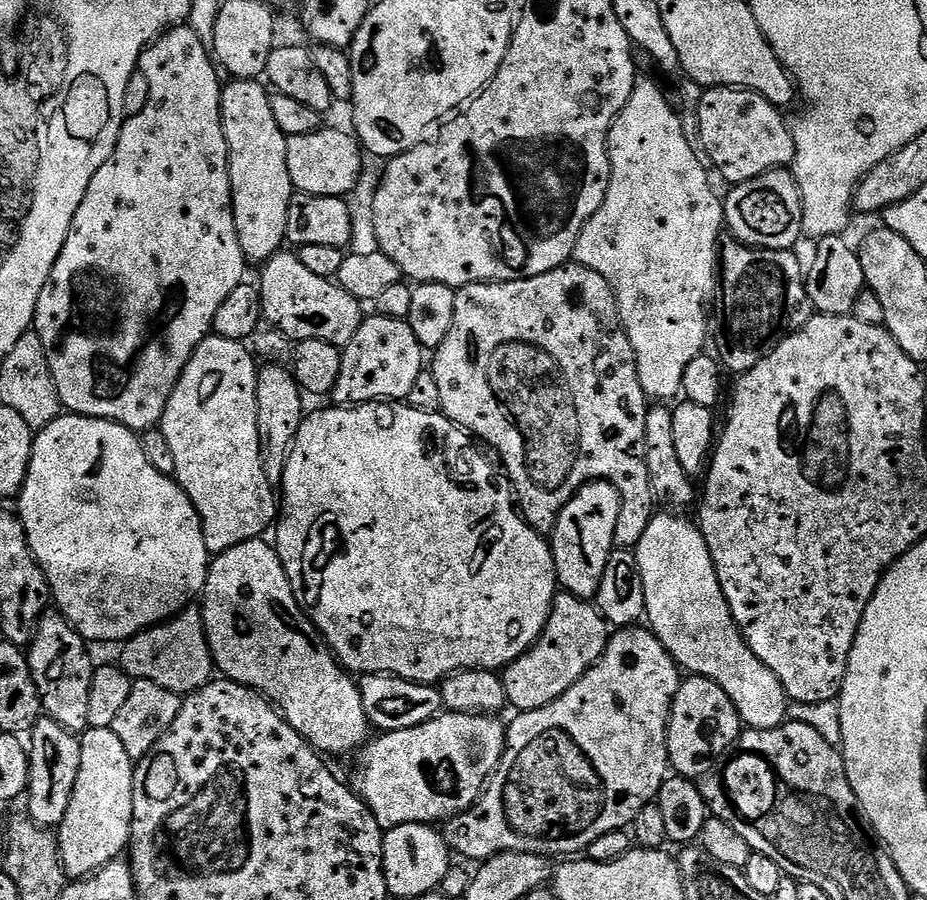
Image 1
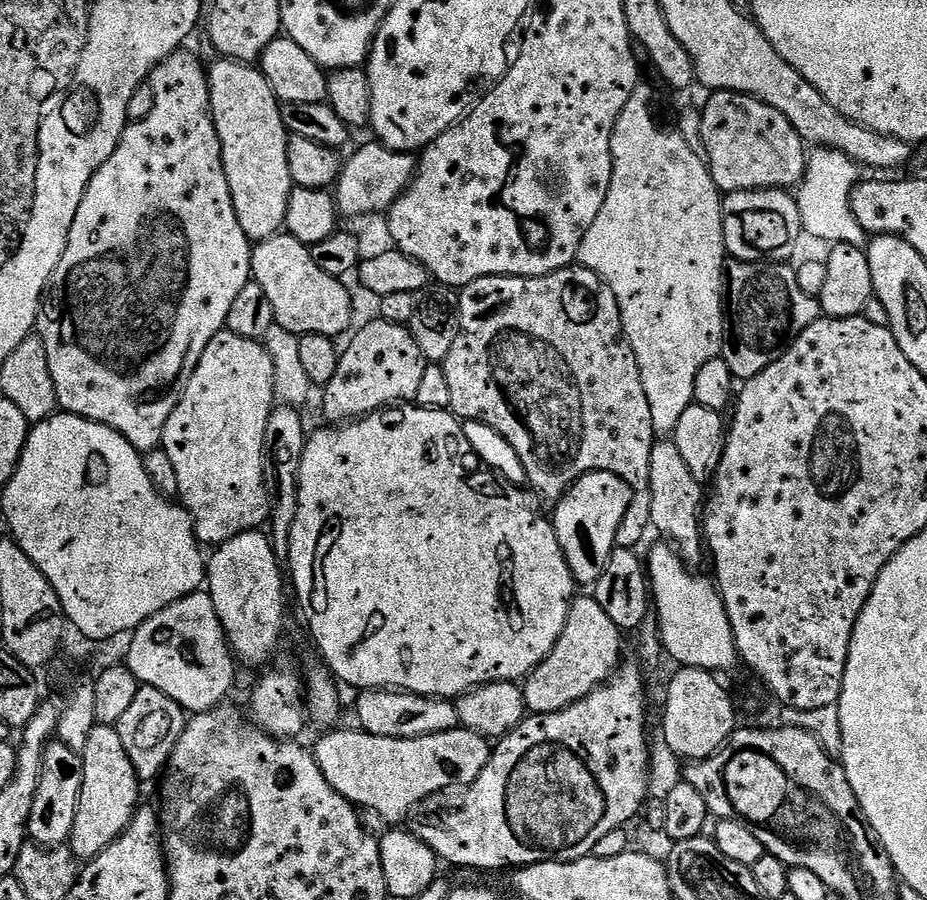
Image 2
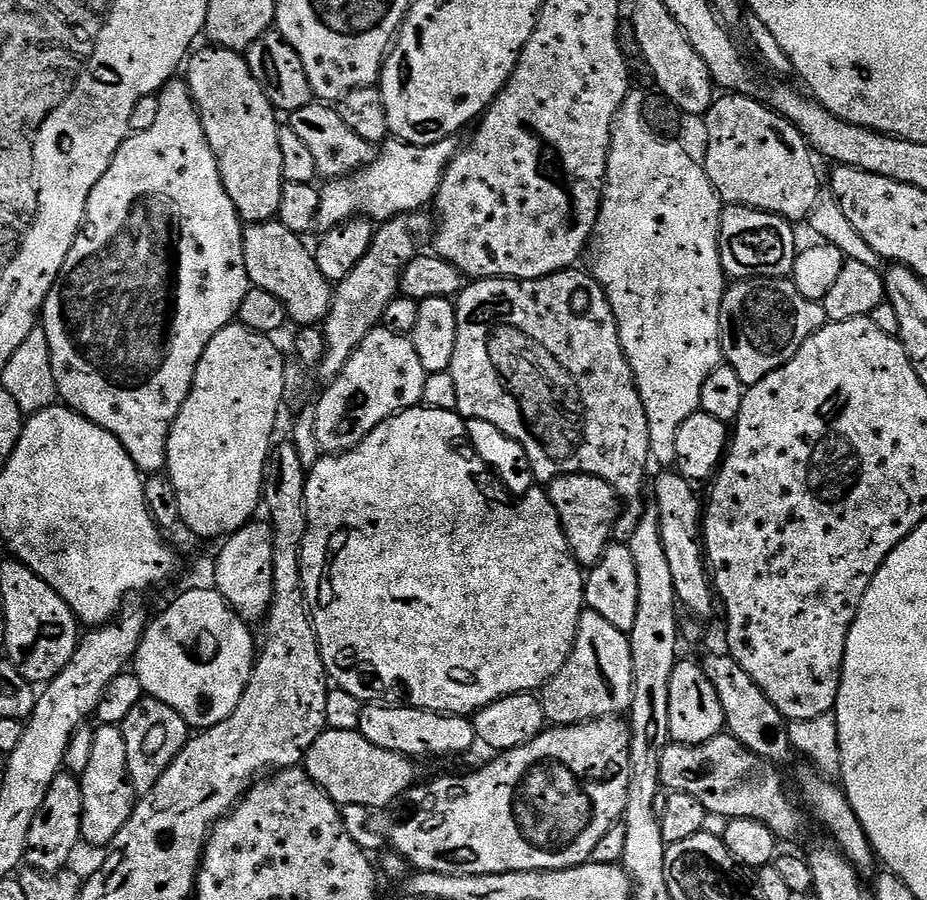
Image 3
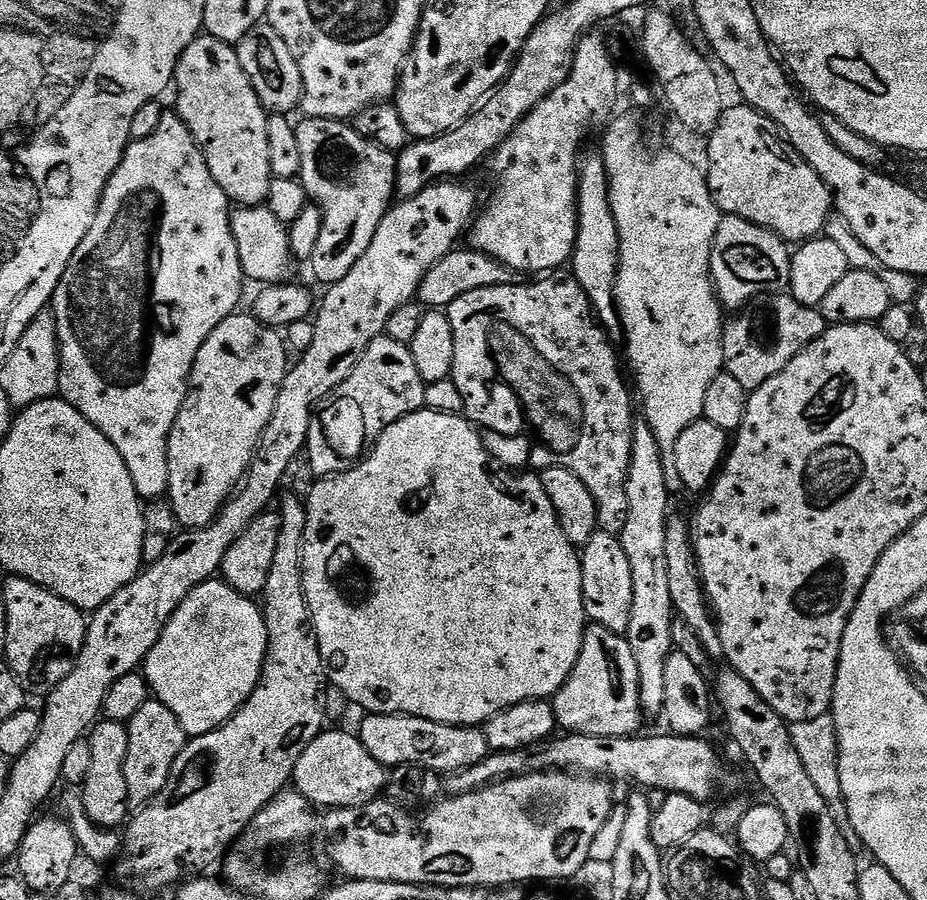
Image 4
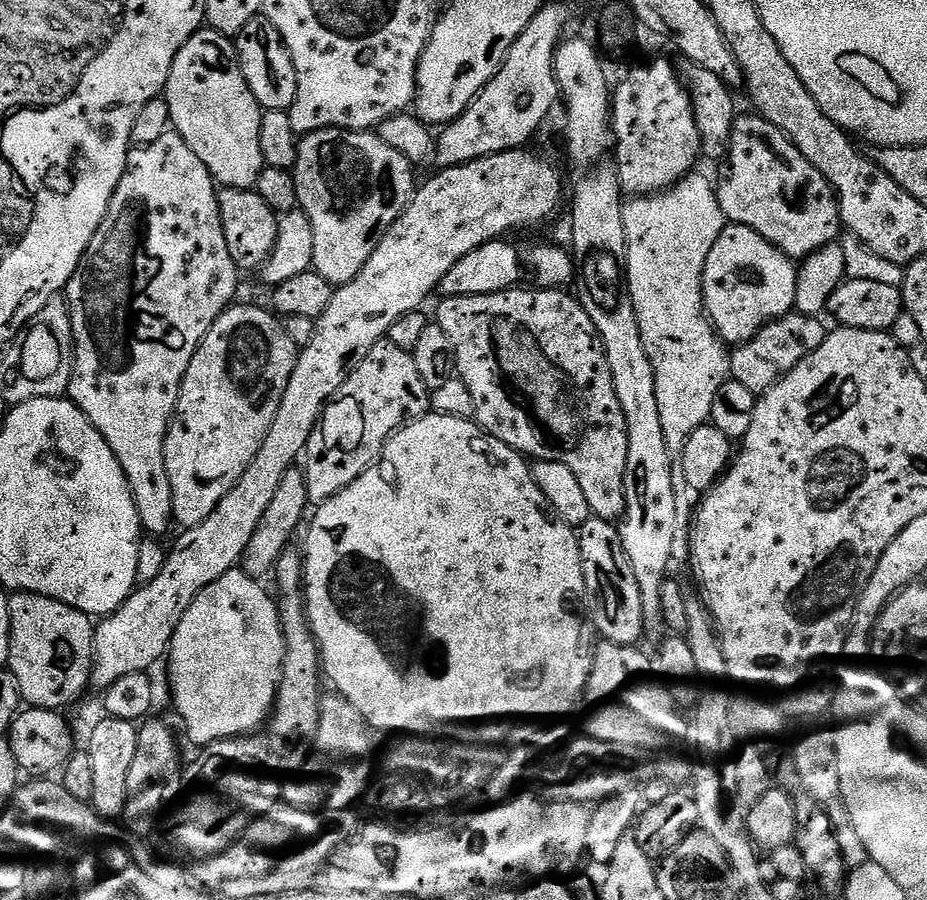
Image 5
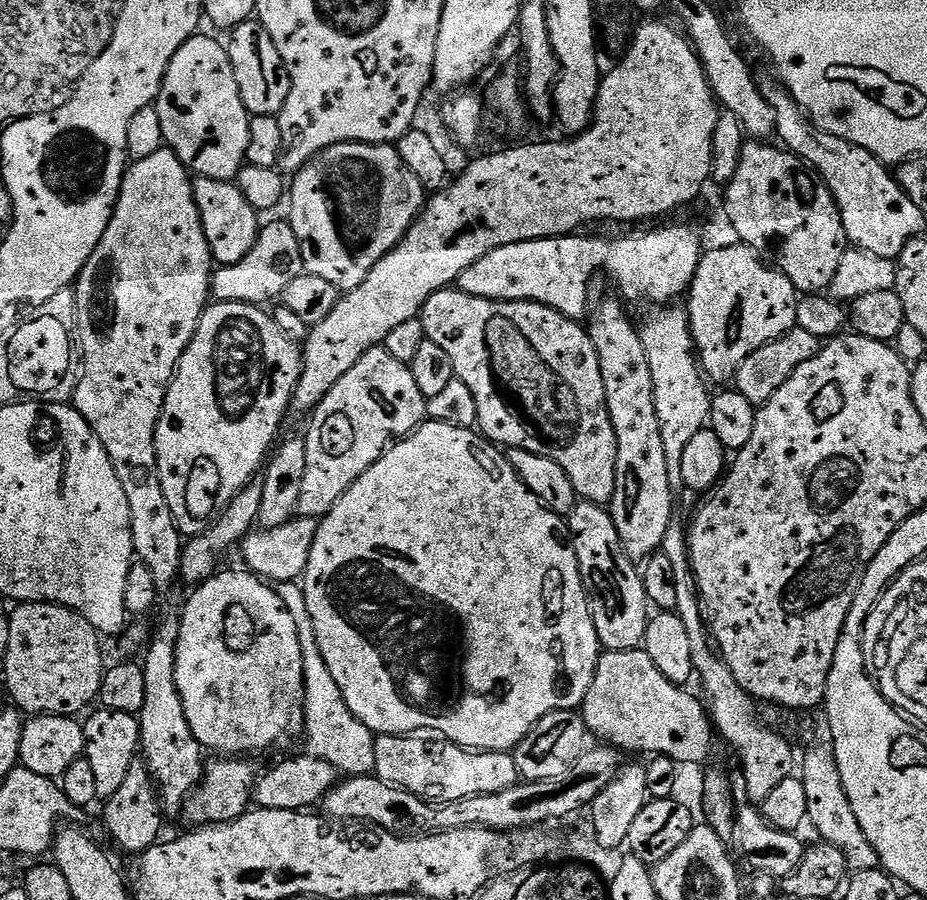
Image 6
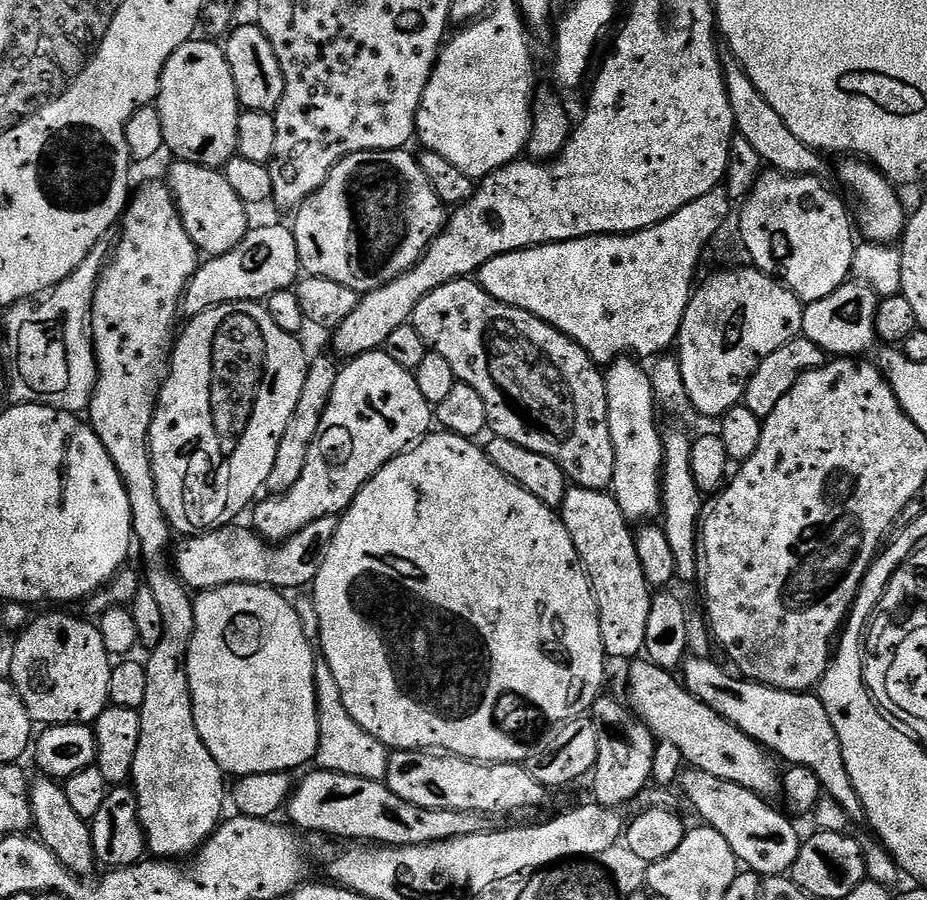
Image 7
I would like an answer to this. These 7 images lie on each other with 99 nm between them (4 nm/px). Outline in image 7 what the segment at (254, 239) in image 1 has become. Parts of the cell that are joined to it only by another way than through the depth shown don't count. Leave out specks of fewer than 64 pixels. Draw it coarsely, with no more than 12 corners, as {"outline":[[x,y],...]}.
{"outline":[[188,40],[154,106],[176,160],[220,170],[242,109],[223,47]]}

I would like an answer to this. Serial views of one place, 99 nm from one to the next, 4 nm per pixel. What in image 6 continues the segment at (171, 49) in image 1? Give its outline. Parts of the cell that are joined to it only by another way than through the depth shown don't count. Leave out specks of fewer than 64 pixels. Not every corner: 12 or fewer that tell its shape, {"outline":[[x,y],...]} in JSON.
{"outline":[[131,161],[74,285],[74,406],[156,590],[185,541],[156,427],[210,303],[193,177]]}

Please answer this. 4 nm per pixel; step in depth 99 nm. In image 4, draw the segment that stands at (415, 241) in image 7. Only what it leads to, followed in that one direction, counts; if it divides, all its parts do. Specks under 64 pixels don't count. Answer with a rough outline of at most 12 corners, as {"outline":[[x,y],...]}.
{"outline":[[351,123],[296,124],[323,286],[366,254],[396,156]]}

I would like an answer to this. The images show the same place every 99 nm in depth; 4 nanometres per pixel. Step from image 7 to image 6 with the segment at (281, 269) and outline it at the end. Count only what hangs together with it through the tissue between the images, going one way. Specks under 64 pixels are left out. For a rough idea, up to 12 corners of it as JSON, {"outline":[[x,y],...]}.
{"outline":[[287,219],[263,225],[242,262],[215,269],[220,302],[267,305],[303,276]]}

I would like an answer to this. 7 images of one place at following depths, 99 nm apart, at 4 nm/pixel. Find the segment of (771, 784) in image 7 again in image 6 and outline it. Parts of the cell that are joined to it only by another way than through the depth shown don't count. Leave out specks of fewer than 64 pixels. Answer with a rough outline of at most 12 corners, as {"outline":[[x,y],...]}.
{"outline":[[640,648],[605,651],[582,705],[625,753],[704,764],[708,709]]}

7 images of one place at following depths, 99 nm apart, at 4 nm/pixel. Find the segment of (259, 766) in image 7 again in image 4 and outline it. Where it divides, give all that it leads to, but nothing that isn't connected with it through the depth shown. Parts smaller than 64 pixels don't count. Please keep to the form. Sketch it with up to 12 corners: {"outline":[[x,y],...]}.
{"outline":[[223,579],[174,610],[142,674],[185,737],[254,694],[261,605]]}

